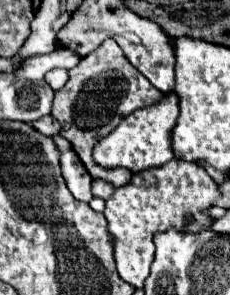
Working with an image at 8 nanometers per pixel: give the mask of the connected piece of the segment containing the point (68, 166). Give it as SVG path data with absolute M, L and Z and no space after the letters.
M52 136L56 148L60 150L60 166L62 166L62 176L70 188L70 192L74 194L74 198L82 200L82 202L90 202L92 200L92 178L90 174L86 174L86 168L82 166L82 162L78 162L78 156L74 154L72 146L60 136Z

